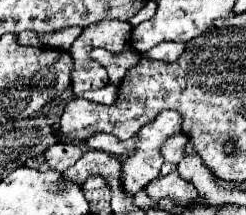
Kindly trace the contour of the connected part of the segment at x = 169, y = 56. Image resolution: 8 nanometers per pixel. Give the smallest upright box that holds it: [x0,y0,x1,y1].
[146,43,184,61]

